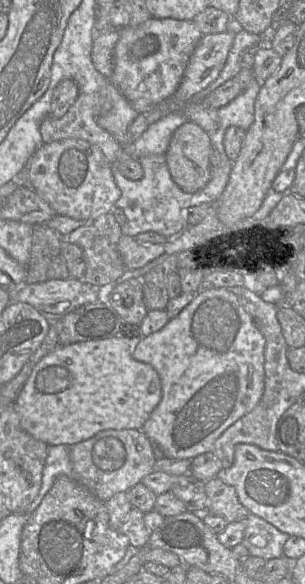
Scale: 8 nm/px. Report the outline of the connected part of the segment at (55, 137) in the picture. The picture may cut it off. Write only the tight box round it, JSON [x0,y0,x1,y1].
[40,88,123,166]

